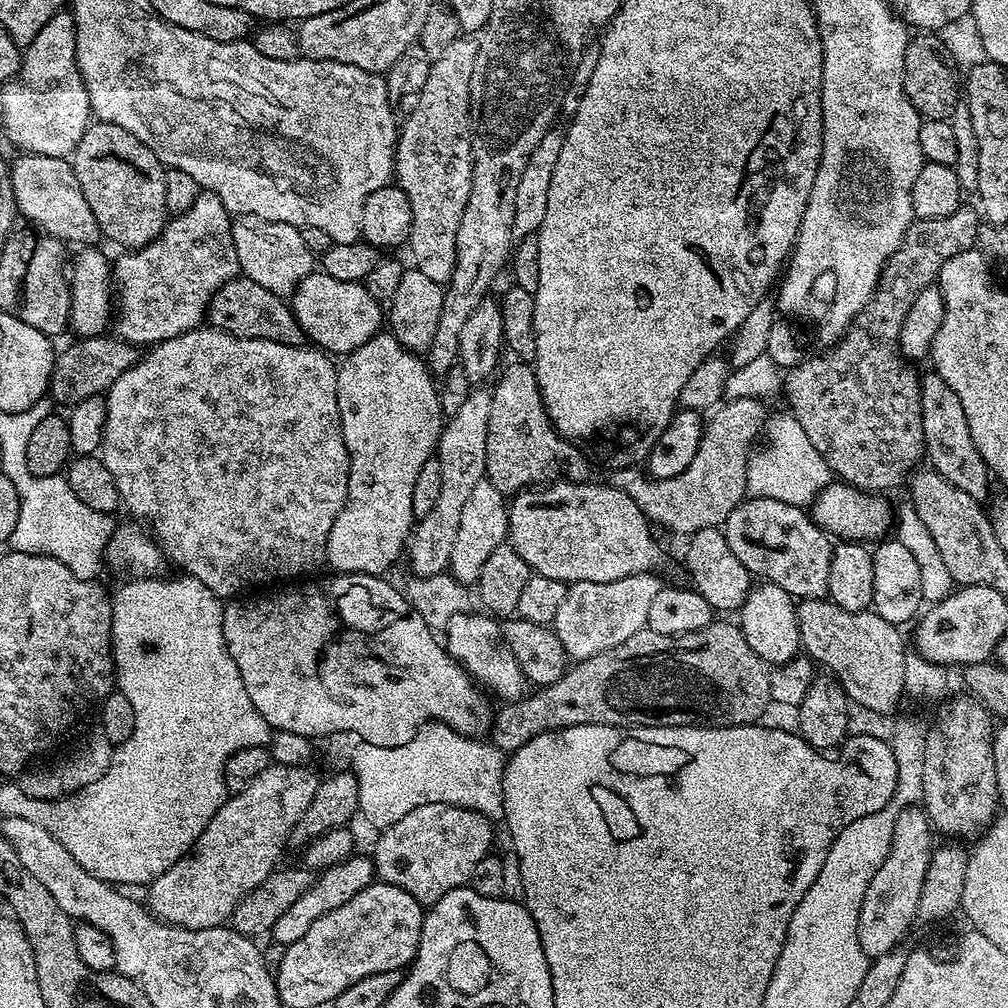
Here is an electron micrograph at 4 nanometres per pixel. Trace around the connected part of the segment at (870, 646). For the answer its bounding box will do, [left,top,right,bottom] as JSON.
[796,598,906,712]

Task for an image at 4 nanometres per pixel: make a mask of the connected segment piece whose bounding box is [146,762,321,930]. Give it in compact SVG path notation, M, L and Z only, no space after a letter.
M273 762L246 790L229 795L224 805L210 818L208 829L196 840L196 845L188 851L166 874L153 880L148 885L147 907L153 916L163 920L165 924L177 924L179 928L190 930L206 930L219 928L225 922L231 921L232 911L265 880L275 872L281 863L280 855L284 847L289 847L292 831L297 822L306 814L306 806L314 802L314 794L321 782L319 775L312 773L308 766L286 766Z

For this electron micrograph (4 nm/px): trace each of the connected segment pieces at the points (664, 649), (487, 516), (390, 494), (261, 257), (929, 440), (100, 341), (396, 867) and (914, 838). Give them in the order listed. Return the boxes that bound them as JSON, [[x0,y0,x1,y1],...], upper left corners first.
[[490,623,772,754],[448,478,509,585],[326,334,442,577],[232,216,314,297],[920,370,990,501],[50,334,142,406],[370,802,493,906],[858,807,929,958]]

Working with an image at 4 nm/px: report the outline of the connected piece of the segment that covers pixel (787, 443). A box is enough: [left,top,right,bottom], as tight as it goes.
[746,410,834,506]

